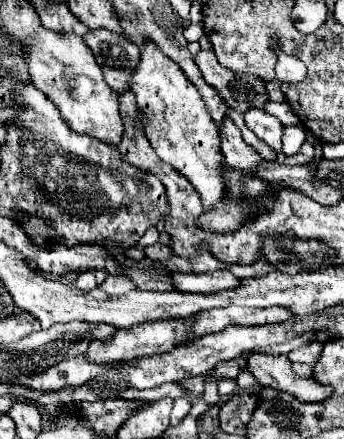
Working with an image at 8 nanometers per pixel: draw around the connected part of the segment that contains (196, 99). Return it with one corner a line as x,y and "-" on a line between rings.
143,41
141,45
141,65
133,69
131,91
135,93
137,113
155,153
193,183
207,209
221,203
225,183
221,175
223,157
219,155
221,145
217,127
213,125
201,95
193,89
193,83
189,83
185,73
181,73
181,67
175,61
169,61
153,41

